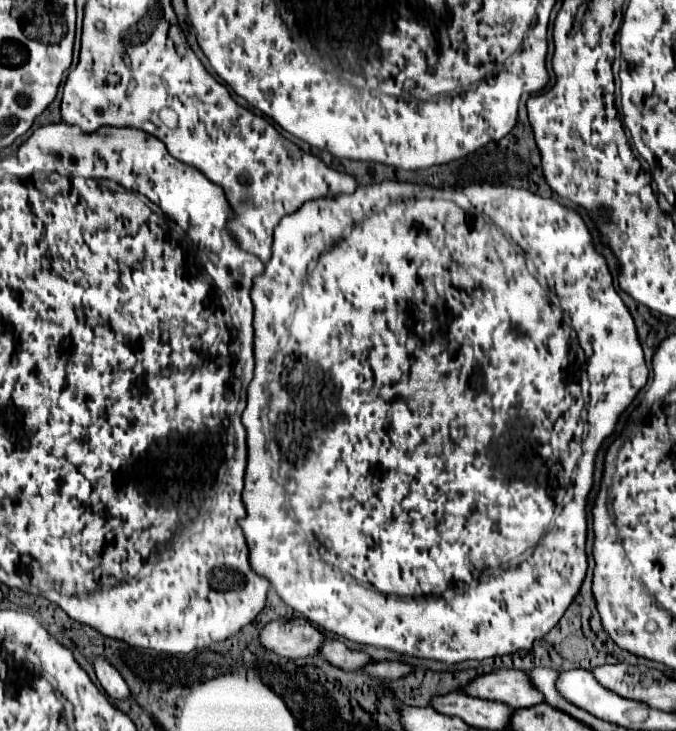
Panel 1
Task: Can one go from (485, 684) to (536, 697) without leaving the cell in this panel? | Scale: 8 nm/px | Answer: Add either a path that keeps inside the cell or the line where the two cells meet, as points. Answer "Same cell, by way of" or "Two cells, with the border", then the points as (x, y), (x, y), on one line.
Same cell, by way of (512, 685)

